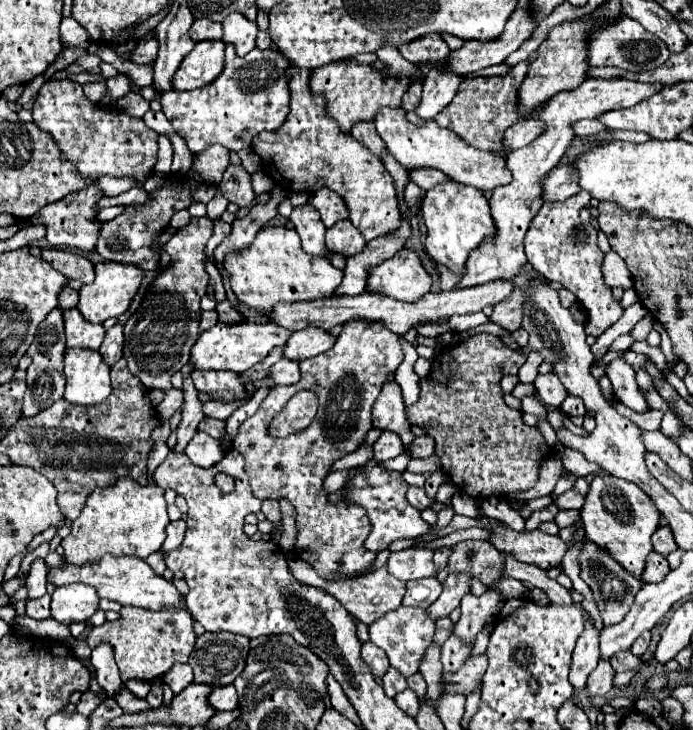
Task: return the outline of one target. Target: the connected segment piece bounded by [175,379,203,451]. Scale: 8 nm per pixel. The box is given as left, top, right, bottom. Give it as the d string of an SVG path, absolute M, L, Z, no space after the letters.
M185 379L183 395L185 395L185 403L183 403L183 411L181 411L181 423L177 427L177 447L175 447L175 451L183 451L185 449L185 445L195 435L199 421L203 419L199 393L197 393L197 389L195 389L191 379Z

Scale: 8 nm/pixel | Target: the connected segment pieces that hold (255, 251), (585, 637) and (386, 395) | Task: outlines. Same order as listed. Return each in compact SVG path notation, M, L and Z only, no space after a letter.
M281 225L263 227L249 249L227 255L225 269L229 273L229 283L237 299L263 315L271 313L275 303L279 301L297 303L331 297L343 281L343 271L335 269L325 257L307 255L299 243L297 231Z
M583 611L585 617L585 631L577 641L577 647L573 651L573 665L569 673L569 681L575 689L583 689L587 675L597 667L599 663L599 631L591 623L591 617Z
M389 377L383 385L383 391L379 393L373 411L371 411L371 423L375 429L389 429L397 433L405 447L413 441L413 435L409 431L409 421L405 417L405 403L401 395L401 387L395 381L395 377Z

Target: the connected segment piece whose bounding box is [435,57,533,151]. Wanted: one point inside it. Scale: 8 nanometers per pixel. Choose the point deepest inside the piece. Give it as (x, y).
(484, 107)

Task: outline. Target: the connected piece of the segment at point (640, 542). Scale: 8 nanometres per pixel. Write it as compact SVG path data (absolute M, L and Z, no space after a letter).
M605 473L593 477L585 505L581 507L581 523L585 527L587 539L609 549L613 559L639 579L645 567L645 557L649 555L649 551L653 551L651 535L659 525L659 517L661 515L657 507L641 487Z

